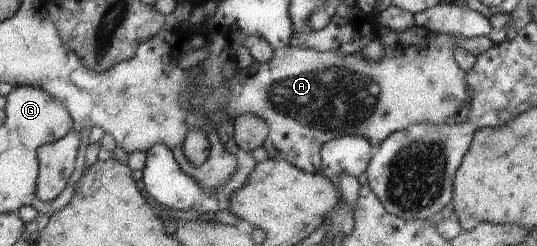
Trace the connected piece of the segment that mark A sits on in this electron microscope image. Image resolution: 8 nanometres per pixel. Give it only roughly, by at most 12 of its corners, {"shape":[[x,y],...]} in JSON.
{"shape":[[486,36],[398,44],[380,62],[289,46],[224,83],[234,120],[315,174],[322,146],[467,118]]}

